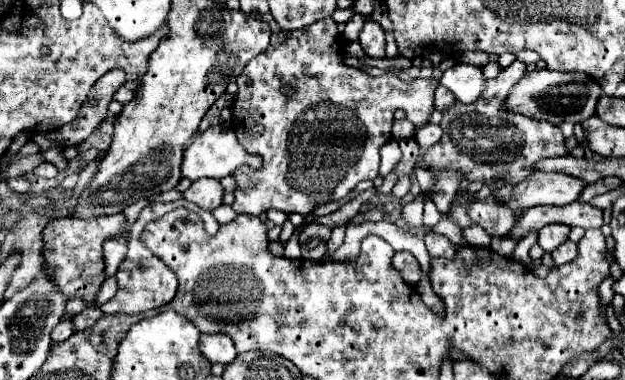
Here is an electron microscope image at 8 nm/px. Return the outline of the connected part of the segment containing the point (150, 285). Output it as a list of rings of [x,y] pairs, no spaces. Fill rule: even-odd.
[[[179,199],[179,201],[173,201],[173,203],[155,203],[155,205],[147,205],[139,219],[133,223],[131,227],[131,233],[129,233],[129,251],[127,251],[127,257],[123,259],[123,263],[119,265],[115,277],[117,277],[117,293],[113,299],[109,299],[107,303],[103,303],[99,309],[103,315],[117,315],[117,313],[143,313],[147,309],[155,309],[155,307],[161,307],[161,305],[167,305],[173,297],[175,297],[175,291],[177,291],[177,275],[173,273],[173,269],[169,269],[157,255],[149,253],[149,249],[145,247],[145,243],[141,241],[141,233],[145,229],[145,225],[177,207],[185,207],[193,213],[197,213],[207,229],[209,235],[215,235],[219,231],[219,223],[215,221],[215,217],[209,213],[209,211],[203,211],[199,207],[195,207],[193,203],[187,203],[185,199]]]

